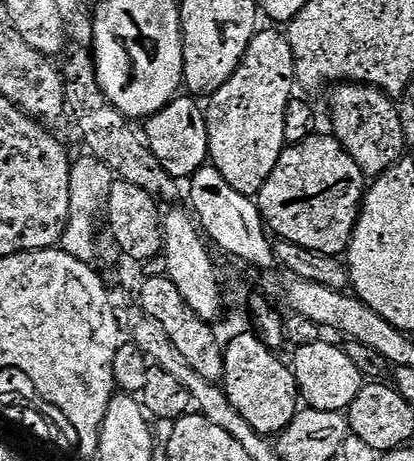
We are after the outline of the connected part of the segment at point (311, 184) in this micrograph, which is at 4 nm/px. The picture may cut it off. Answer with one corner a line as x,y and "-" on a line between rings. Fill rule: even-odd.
310,134
303,141
287,144
277,166
273,166
273,174
260,190
257,203
266,227
278,239
293,242
304,252
339,256
346,253
359,217
365,177
341,142
334,135
326,135

